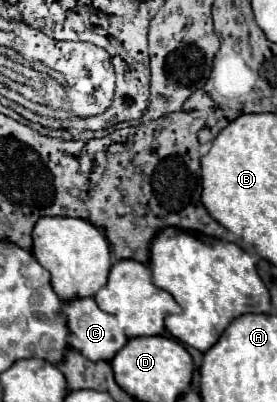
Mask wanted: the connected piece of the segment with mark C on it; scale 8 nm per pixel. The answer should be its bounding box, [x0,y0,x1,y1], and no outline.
[63,298,127,362]

